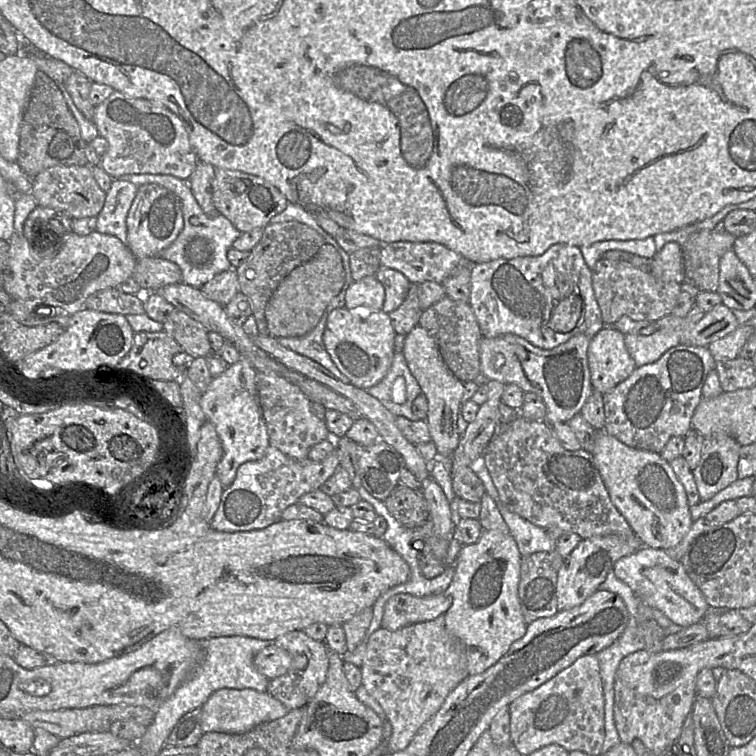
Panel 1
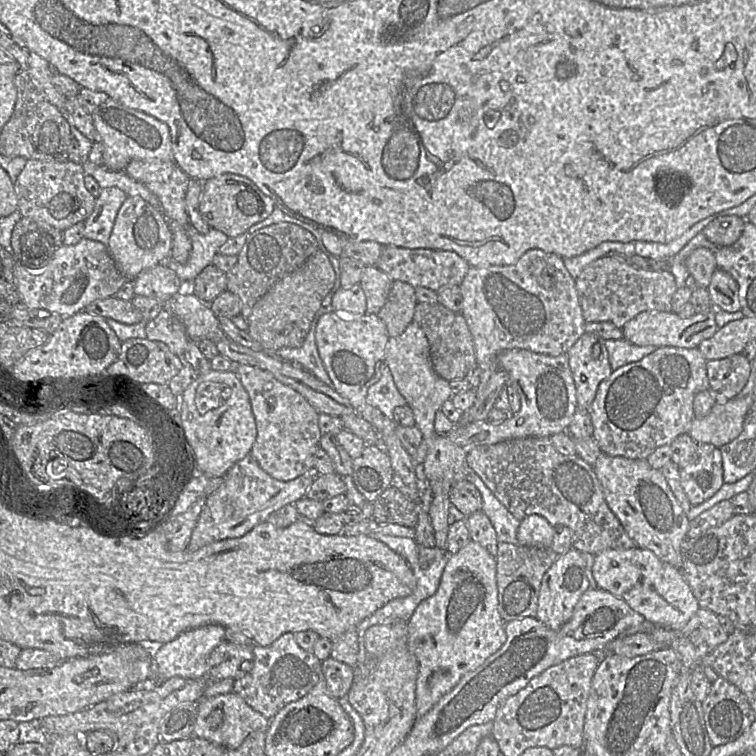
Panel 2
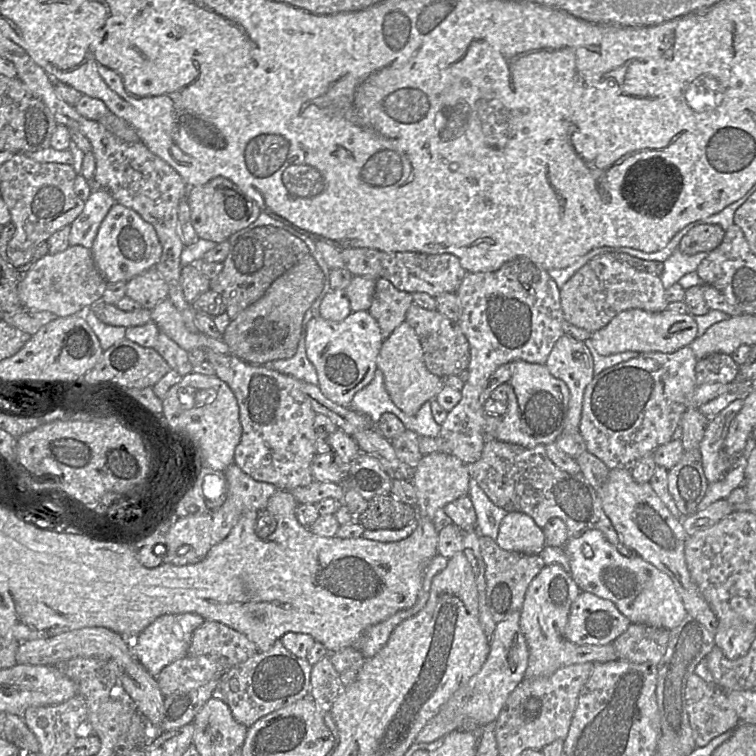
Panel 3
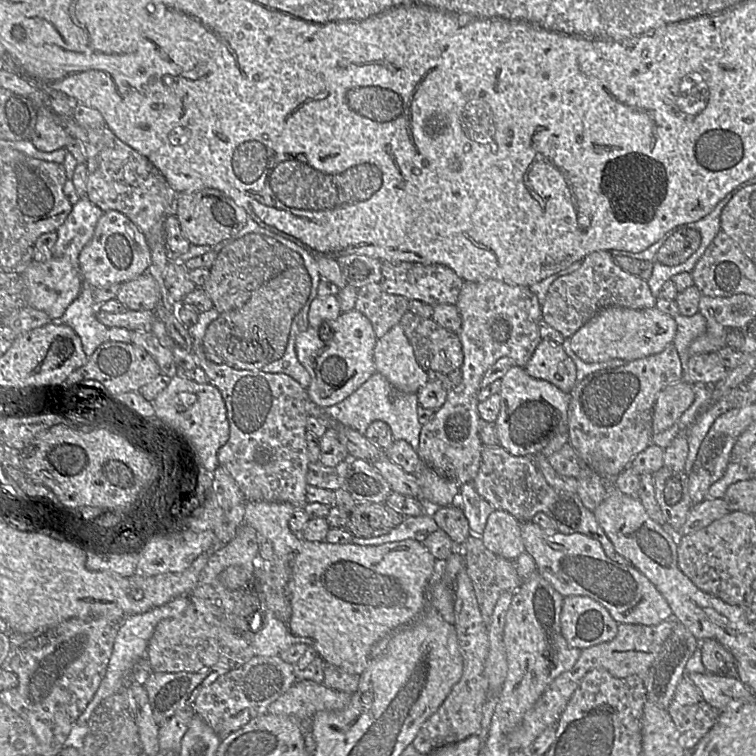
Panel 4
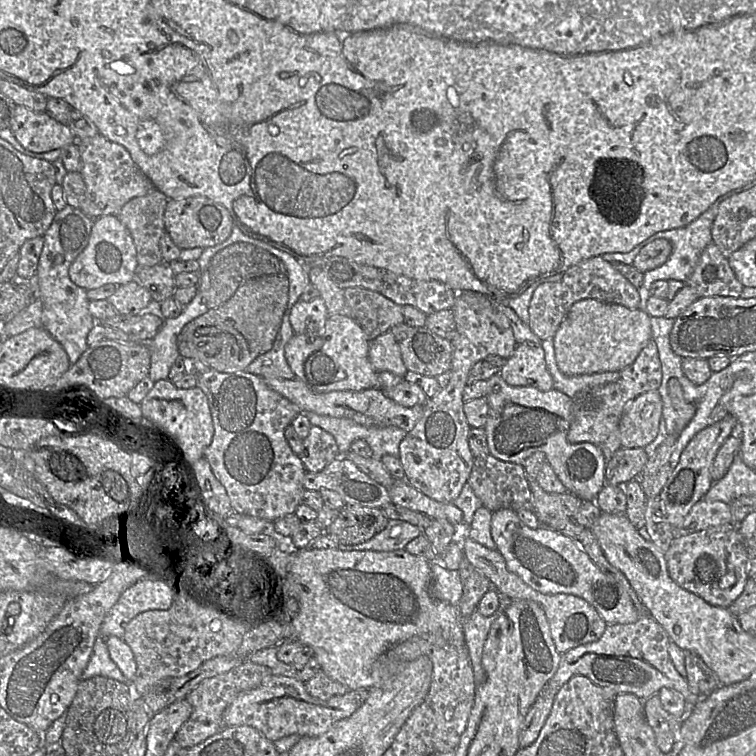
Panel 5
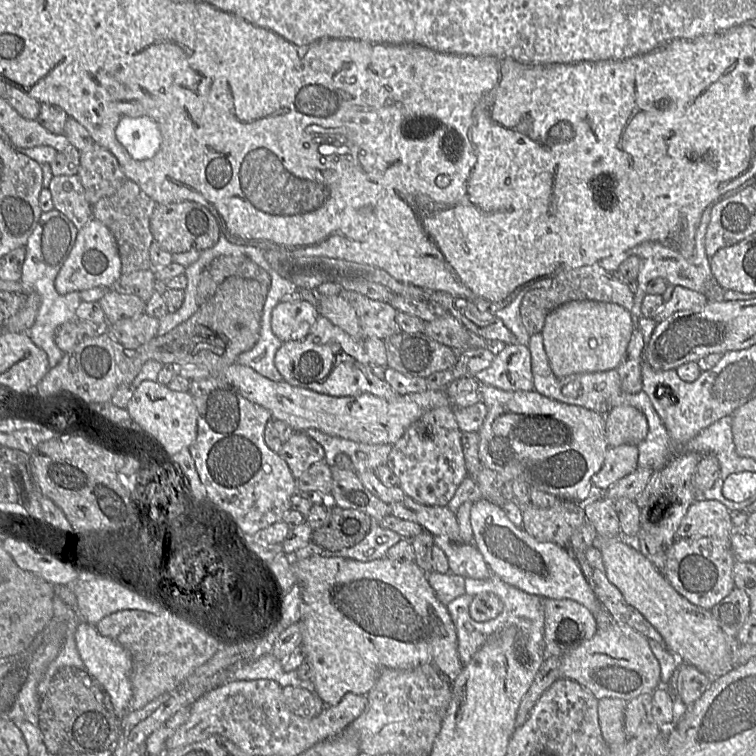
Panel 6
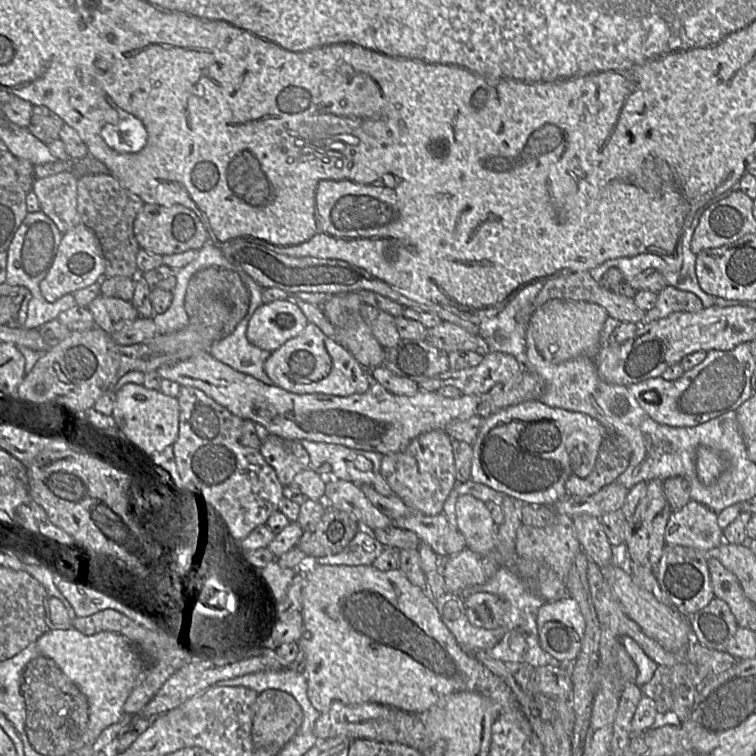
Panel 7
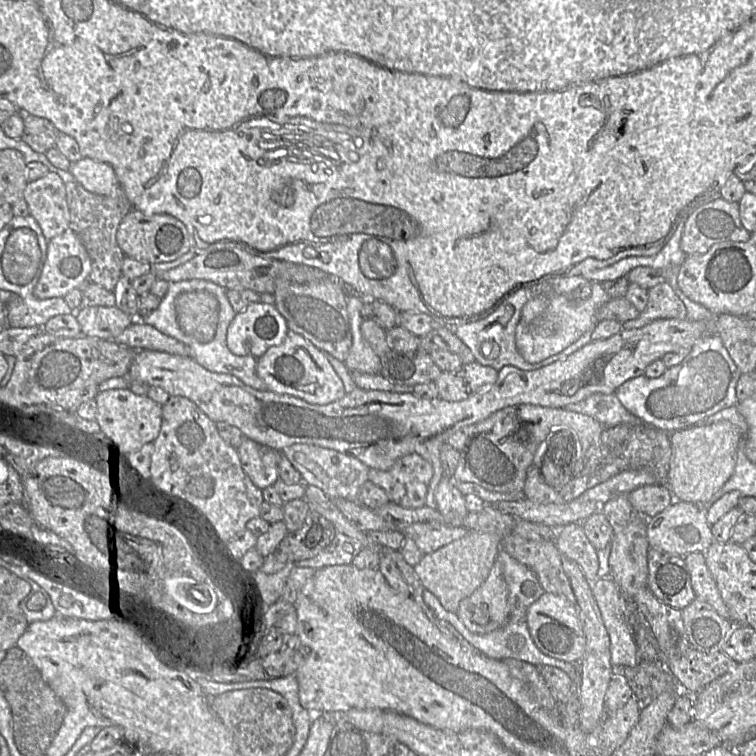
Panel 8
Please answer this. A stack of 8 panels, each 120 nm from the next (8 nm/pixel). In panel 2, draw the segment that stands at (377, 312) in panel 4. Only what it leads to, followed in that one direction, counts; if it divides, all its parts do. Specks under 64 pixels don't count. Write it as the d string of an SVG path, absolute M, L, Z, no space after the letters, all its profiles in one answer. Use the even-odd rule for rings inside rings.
M393 281L387 301L377 314L386 325L389 338L401 335L413 322L417 303L413 286L405 282Z

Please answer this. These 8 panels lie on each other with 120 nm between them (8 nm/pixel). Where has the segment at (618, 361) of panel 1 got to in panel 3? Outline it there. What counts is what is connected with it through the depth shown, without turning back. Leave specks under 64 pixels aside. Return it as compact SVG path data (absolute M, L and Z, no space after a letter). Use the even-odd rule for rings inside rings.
M563 335L553 346L545 366L554 377L564 381L569 389L568 412L561 434L577 432L581 420L584 391L595 376L592 353L584 341L578 341L572 337Z

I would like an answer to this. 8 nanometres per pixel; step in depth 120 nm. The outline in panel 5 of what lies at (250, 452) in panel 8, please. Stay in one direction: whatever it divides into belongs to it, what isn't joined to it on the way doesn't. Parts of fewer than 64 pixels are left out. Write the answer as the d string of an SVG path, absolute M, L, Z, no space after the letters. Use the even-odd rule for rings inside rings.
M312 426L303 440L302 452L298 455L306 472L320 472L339 456L335 438L320 427Z

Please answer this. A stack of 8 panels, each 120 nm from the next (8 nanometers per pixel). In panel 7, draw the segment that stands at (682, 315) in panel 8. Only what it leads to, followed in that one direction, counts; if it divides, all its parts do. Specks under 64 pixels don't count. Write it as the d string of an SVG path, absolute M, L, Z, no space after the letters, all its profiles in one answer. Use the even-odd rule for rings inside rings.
M667 285L657 293L655 306L645 312L639 324L650 324L674 312L698 312L702 308L701 300L693 293Z

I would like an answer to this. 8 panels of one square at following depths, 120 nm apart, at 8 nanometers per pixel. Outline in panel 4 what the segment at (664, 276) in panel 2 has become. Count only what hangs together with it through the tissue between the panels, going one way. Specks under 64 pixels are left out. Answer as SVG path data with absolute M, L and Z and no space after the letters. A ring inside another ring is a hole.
M597 251L587 255L575 272L557 278L549 286L544 300L541 303L541 321L543 324L560 332L565 339L569 339L602 308L620 306L630 309L650 309L655 308L657 299L658 298L651 293L648 282L620 268L615 263L610 251Z

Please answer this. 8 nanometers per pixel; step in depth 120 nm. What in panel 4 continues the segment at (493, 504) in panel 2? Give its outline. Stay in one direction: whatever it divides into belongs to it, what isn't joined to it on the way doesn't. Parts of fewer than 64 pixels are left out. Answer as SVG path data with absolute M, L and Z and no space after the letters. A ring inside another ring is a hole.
M472 482L465 483L460 487L456 505L462 509L468 520L470 536L482 535L488 516L495 509L478 494Z

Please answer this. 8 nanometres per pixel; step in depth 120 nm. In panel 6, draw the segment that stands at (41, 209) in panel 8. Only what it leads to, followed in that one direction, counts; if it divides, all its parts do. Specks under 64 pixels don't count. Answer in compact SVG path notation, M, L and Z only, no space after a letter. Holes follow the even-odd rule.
M77 174L53 176L48 189L51 193L54 209L64 214L78 229L93 219L91 205L86 200L85 190Z

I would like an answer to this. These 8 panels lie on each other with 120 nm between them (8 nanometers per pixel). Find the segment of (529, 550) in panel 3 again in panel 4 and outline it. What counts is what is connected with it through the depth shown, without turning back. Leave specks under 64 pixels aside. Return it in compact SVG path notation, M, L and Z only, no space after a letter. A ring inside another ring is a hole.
M496 510L488 516L481 539L489 551L508 560L525 553L521 522L505 511Z

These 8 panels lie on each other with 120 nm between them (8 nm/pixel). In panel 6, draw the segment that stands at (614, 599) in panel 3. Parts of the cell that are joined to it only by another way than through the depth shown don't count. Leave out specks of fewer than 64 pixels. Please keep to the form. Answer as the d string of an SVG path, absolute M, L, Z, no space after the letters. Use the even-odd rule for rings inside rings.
M485 499L473 503L470 523L473 544L482 554L492 573L505 583L541 598L574 600L592 613L602 606L578 561L567 547L535 539L522 527L513 524L501 506Z

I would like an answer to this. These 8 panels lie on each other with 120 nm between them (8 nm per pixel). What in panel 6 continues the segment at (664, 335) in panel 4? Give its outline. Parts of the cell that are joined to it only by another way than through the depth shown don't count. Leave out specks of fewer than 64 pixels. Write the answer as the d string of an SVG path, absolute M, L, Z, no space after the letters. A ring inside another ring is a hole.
M575 300L548 314L541 335L553 373L565 377L616 369L627 351L634 328L631 312L617 304Z

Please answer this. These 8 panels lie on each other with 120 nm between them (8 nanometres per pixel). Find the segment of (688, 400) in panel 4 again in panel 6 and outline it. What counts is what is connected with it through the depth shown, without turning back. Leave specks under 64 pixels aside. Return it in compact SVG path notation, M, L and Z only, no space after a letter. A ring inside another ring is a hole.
M616 406L605 415L605 436L609 447L638 445L648 433L645 415L633 406Z

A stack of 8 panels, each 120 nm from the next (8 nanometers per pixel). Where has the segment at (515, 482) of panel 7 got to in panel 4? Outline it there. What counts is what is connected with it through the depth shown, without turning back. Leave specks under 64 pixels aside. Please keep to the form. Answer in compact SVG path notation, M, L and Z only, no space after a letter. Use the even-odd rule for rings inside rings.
M512 366L501 378L500 412L495 421L498 444L514 456L536 455L559 433L568 430L570 394L563 392L555 385L531 377L523 367Z

